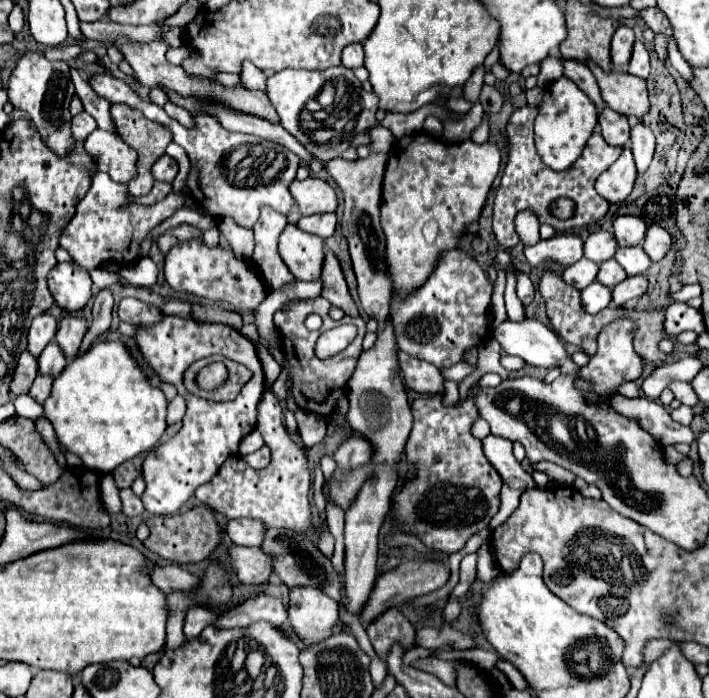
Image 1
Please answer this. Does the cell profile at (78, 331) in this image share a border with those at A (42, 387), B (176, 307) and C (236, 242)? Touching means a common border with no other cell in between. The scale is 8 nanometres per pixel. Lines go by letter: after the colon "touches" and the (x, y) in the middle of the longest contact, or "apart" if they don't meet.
A: apart
B: apart
C: apart

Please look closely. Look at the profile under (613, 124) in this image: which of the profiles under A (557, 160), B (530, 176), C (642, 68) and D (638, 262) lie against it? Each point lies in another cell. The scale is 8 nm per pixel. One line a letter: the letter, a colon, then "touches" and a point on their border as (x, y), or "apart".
A: touches (597, 121)
B: touches (606, 141)
C: apart
D: apart

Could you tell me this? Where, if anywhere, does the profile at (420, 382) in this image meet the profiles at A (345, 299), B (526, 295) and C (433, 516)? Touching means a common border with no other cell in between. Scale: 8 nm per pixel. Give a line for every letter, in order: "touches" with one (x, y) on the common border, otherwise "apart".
A: apart
B: apart
C: touches (431, 394)

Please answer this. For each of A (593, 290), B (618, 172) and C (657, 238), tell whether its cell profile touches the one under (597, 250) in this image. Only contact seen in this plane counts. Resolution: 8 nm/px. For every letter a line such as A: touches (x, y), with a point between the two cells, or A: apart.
A: apart
B: apart
C: apart

